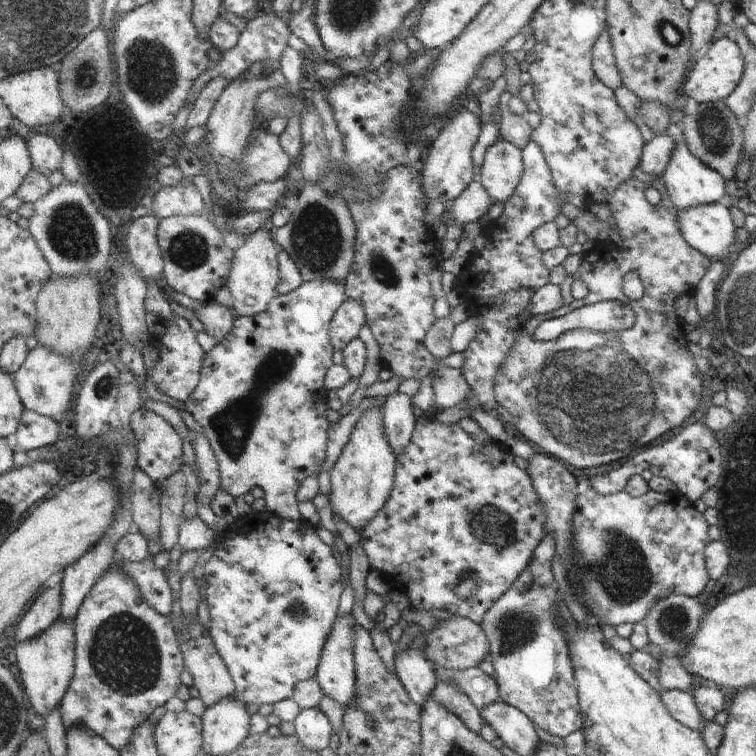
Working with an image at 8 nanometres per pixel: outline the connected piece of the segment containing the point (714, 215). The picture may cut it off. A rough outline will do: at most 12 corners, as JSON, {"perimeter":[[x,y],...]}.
{"perimeter":[[720,203],[676,211],[684,241],[710,260],[733,250],[733,222]]}

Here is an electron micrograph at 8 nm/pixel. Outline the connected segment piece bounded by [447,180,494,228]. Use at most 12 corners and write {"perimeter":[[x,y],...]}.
{"perimeter":[[474,180],[448,203],[464,228],[479,221],[493,203],[485,186]]}

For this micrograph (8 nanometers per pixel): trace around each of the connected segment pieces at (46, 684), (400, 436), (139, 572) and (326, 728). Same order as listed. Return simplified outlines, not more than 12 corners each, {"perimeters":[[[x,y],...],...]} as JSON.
{"perimeters":[[[73,619],[15,643],[35,712],[60,706],[76,674]],[[399,391],[383,404],[384,427],[398,457],[418,419],[411,396]],[[119,558],[145,598],[169,617],[173,608],[167,574],[153,559]],[[318,707],[294,722],[295,734],[312,751],[329,746],[336,728]]]}

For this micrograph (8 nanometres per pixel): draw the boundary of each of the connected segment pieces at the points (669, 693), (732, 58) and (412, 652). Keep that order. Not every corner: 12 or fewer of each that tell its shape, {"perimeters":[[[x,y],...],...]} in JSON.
{"perimeters":[[[677,689],[661,690],[660,697],[678,723],[699,733],[706,725],[693,697]],[[727,37],[711,42],[685,75],[697,103],[722,101],[744,60]],[[417,647],[396,654],[396,670],[422,708],[437,686],[436,670]]]}

